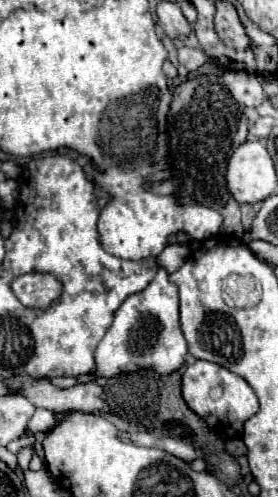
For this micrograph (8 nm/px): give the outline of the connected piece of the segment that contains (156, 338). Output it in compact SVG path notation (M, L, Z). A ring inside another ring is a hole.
M158 270L154 280L136 294L130 294L114 314L114 322L106 336L100 340L94 360L96 368L84 376L68 378L48 378L56 388L72 388L94 378L112 378L122 372L134 372L142 368L152 368L162 376L168 376L182 368L188 356L188 344L178 322L178 288L168 280L166 270Z

